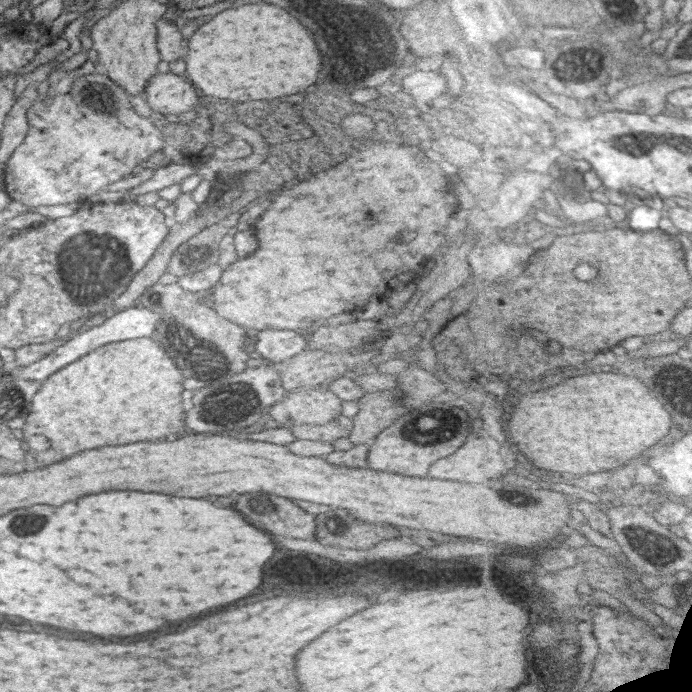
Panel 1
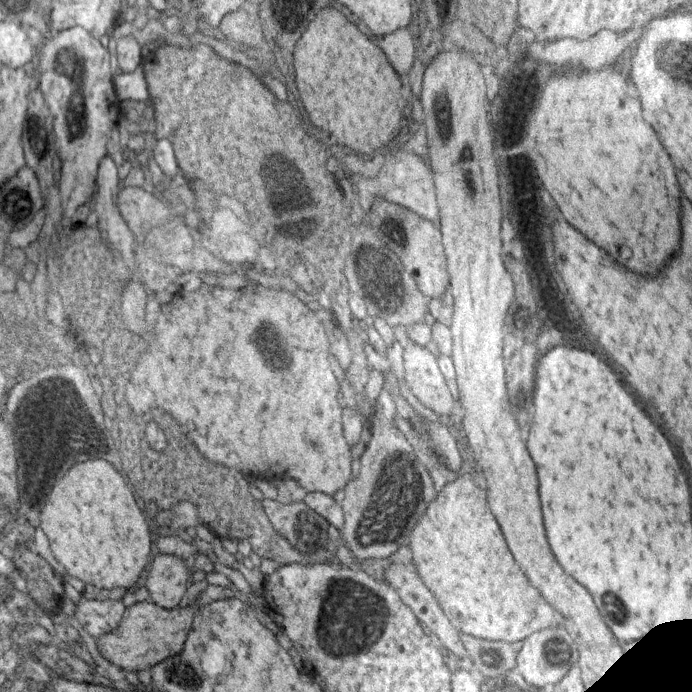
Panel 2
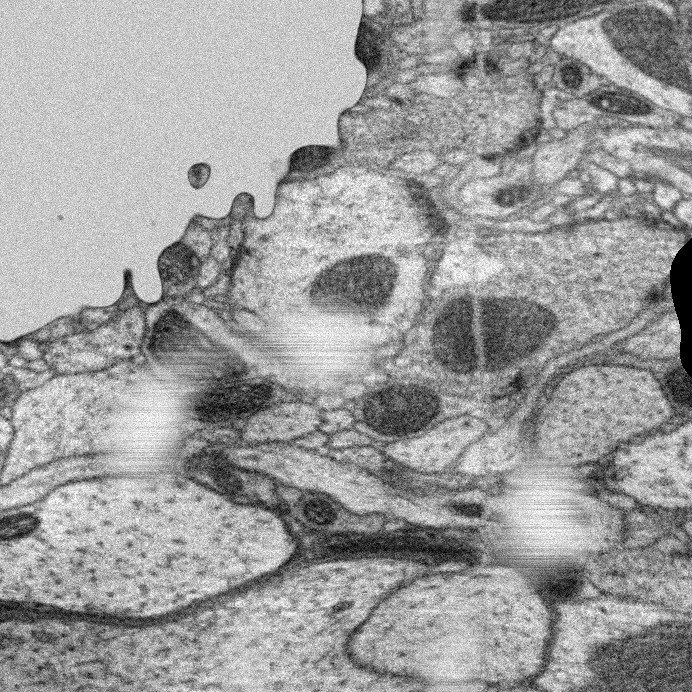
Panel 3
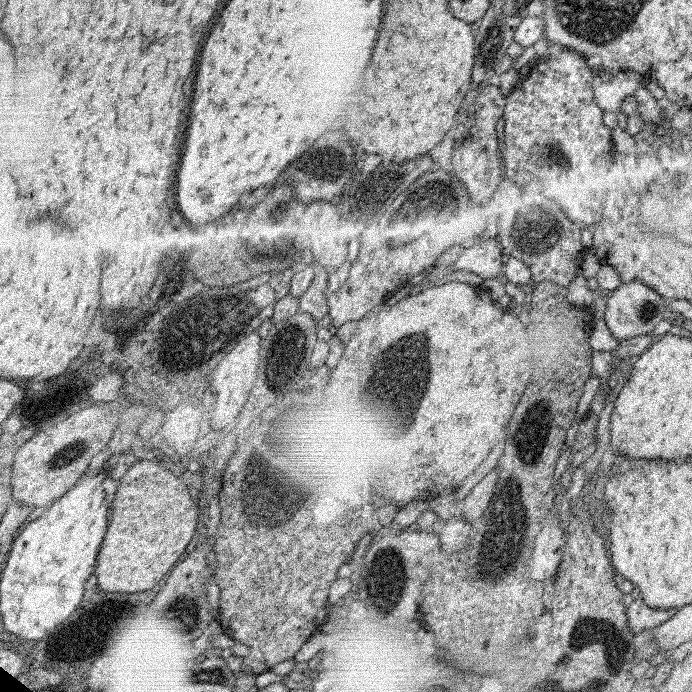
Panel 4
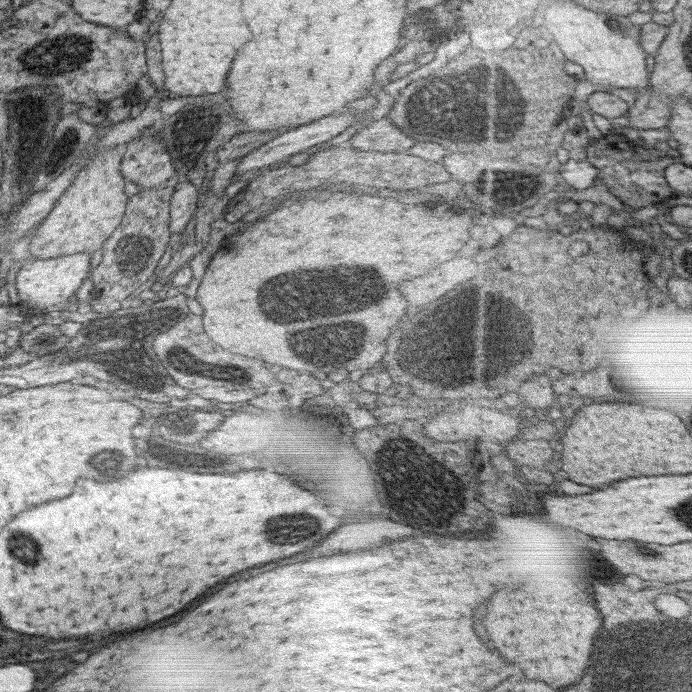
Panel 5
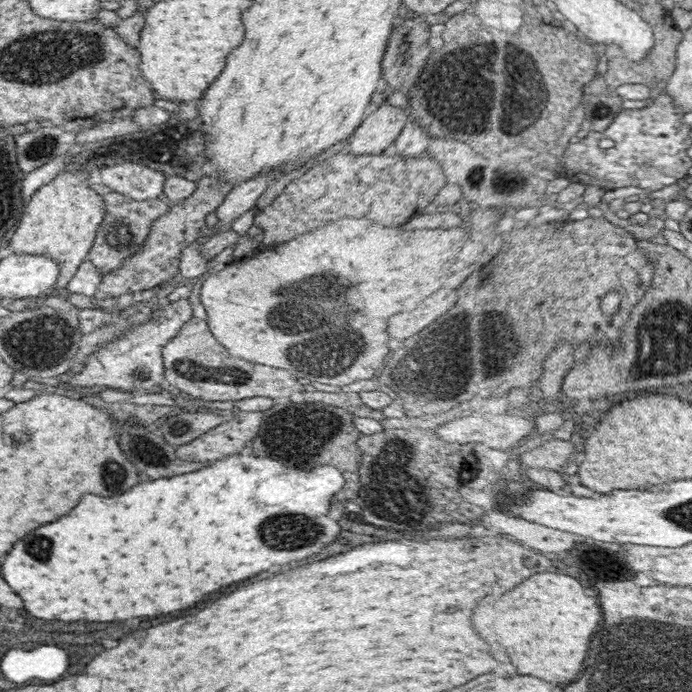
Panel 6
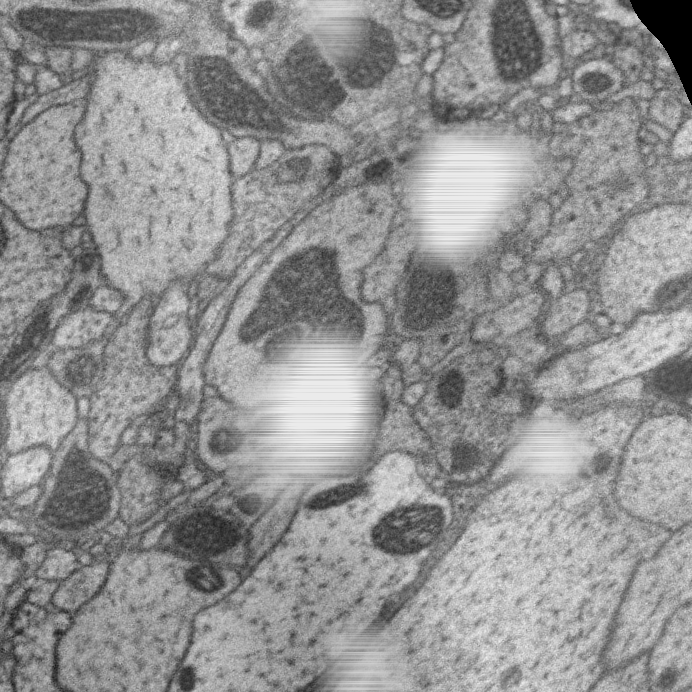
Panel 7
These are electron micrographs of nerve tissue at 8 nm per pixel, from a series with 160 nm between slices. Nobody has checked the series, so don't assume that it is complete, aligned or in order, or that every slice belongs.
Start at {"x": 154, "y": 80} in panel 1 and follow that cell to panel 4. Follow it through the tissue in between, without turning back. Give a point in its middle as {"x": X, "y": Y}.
{"x": 634, "y": 308}

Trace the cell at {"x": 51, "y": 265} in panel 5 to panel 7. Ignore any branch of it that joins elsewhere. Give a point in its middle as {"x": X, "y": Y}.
{"x": 21, "y": 472}

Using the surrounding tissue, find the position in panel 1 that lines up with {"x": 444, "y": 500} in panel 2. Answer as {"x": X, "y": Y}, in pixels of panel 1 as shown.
{"x": 170, "y": 396}

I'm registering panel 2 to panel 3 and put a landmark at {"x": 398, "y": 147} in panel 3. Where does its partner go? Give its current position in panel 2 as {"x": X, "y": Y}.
{"x": 132, "y": 346}

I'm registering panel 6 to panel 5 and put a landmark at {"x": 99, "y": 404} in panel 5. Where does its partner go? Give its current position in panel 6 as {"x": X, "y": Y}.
{"x": 106, "y": 417}

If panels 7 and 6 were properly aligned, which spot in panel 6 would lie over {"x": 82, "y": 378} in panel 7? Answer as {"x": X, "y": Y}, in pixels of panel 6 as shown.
{"x": 102, "y": 236}

